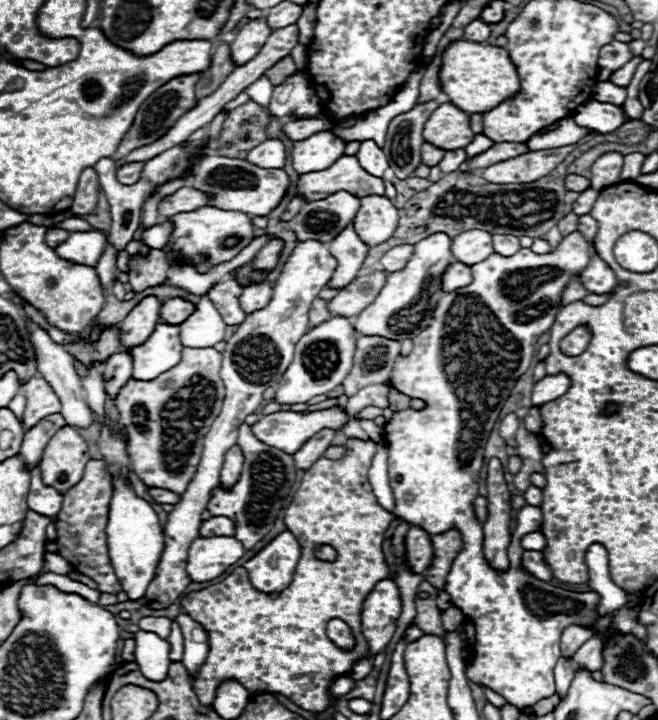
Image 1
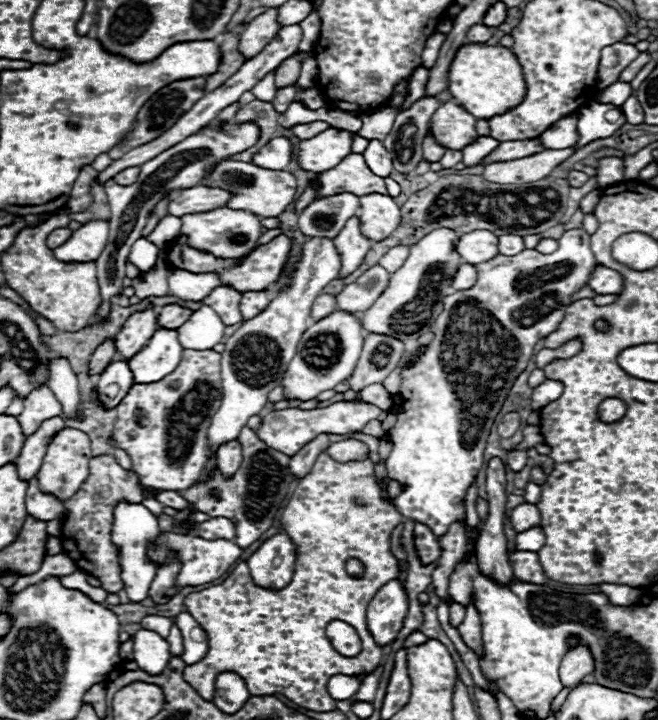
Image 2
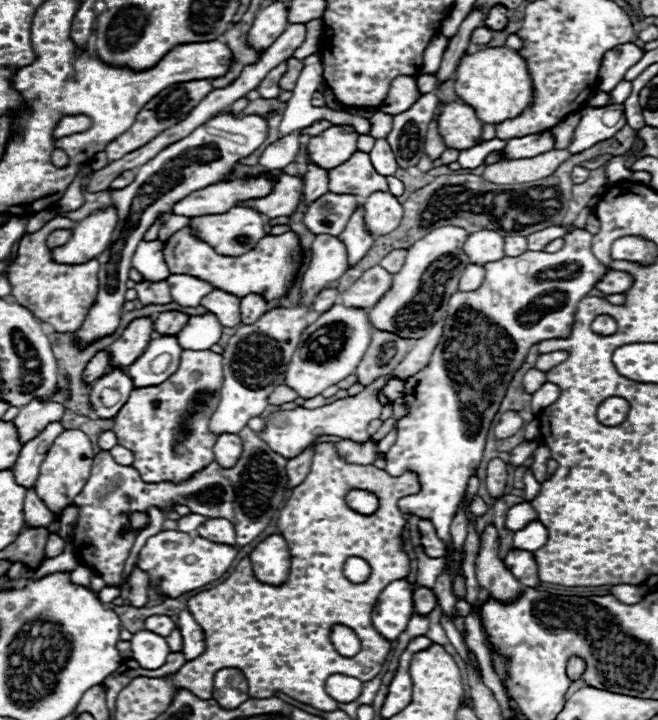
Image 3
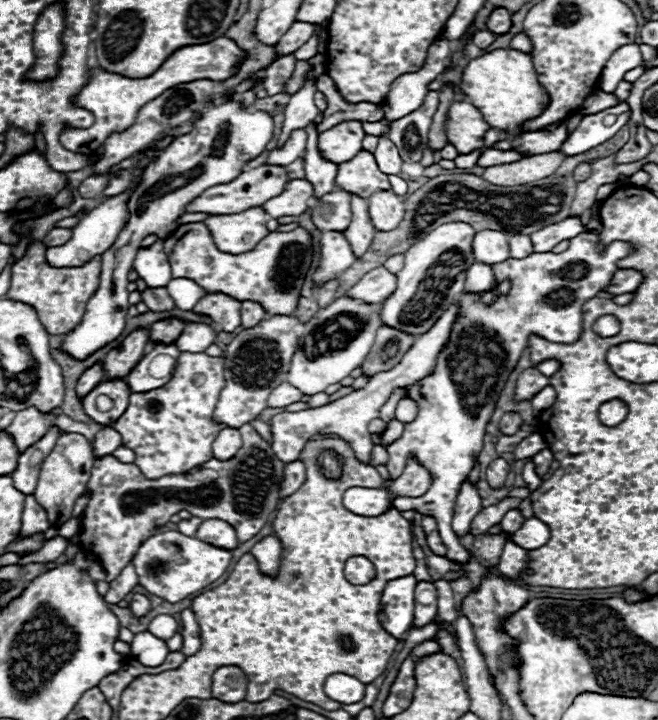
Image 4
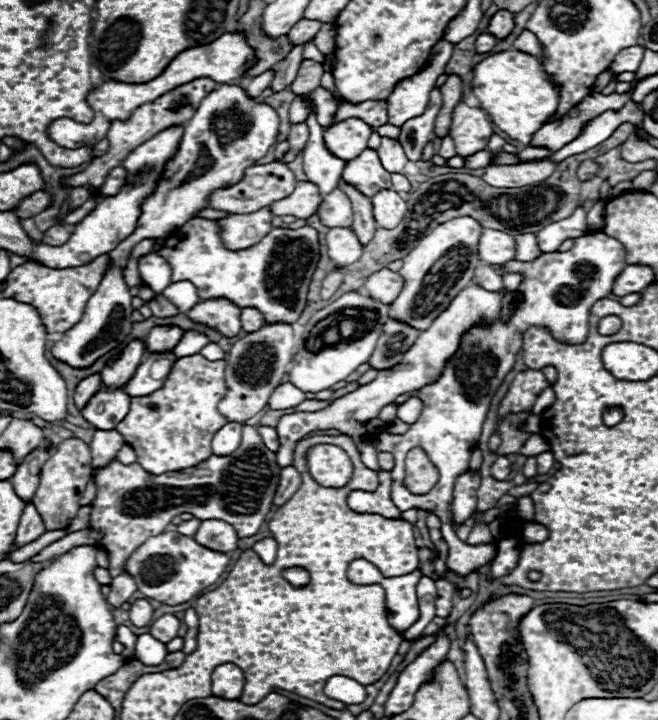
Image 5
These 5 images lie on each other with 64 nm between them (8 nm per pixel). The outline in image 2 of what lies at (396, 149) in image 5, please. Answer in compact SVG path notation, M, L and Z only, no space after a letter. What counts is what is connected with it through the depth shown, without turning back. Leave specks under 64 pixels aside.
M370 140L370 146L366 148L364 152L364 160L368 164L368 168L376 174L376 176L390 176L390 172L394 170L392 166L392 160L390 160L390 154L386 152L384 144L380 140Z

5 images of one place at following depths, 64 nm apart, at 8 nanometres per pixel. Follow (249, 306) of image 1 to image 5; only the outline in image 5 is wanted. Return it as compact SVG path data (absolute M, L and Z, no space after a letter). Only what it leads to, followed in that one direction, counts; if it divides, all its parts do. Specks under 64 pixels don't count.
M244 308L242 310L242 330L244 332L256 332L258 328L262 328L264 324L264 316L254 310L254 308Z

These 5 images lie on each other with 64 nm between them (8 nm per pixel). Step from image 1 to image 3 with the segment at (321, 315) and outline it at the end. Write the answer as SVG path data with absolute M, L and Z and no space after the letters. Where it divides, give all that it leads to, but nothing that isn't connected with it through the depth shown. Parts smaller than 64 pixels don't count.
M324 288L322 292L318 292L318 296L314 296L314 310L316 312L326 312L330 308L330 304L334 304L338 298L338 290L336 288Z

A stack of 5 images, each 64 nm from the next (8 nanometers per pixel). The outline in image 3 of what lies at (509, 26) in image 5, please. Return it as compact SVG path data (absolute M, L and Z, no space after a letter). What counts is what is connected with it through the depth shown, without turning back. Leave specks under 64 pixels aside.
M494 6L490 8L484 24L490 28L490 30L504 30L506 24L508 24L508 10L504 6Z

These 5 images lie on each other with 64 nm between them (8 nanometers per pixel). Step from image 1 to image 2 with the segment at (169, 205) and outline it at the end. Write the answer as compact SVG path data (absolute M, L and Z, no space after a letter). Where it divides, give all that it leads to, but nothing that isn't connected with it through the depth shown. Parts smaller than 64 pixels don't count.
M196 186L190 190L180 192L172 202L170 202L170 214L172 216L184 216L184 214L198 214L214 208L224 208L230 200L230 192L222 188L206 188L206 186Z

